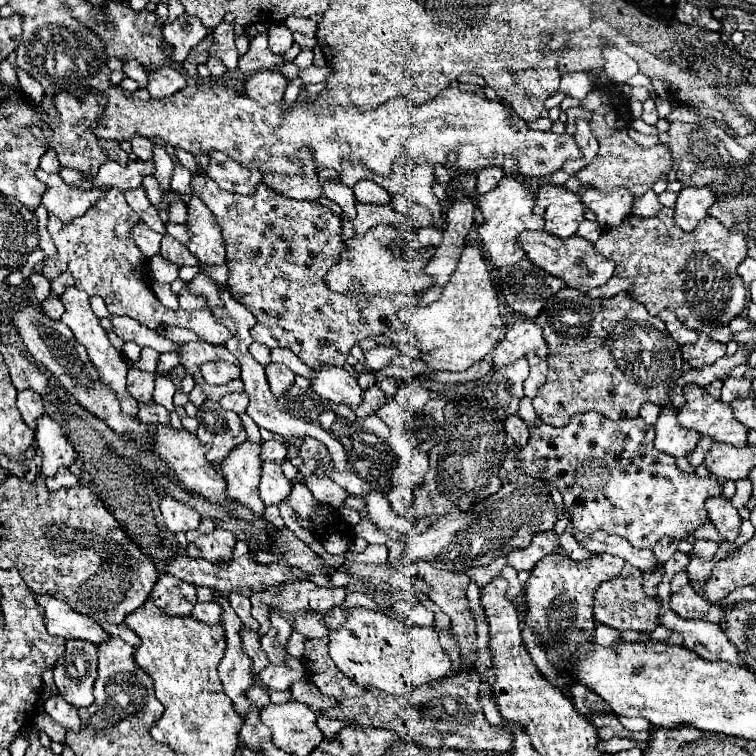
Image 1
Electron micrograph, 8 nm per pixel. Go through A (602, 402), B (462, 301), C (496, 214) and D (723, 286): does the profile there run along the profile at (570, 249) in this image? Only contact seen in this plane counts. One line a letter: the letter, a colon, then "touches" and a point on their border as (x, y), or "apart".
A: touches (575, 289)
B: apart
C: touches (518, 236)
D: touches (605, 256)

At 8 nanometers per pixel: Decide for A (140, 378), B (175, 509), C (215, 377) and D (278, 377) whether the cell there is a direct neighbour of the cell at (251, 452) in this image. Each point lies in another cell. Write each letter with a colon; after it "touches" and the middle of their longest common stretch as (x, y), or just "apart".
A: apart
B: apart
C: apart
D: apart

